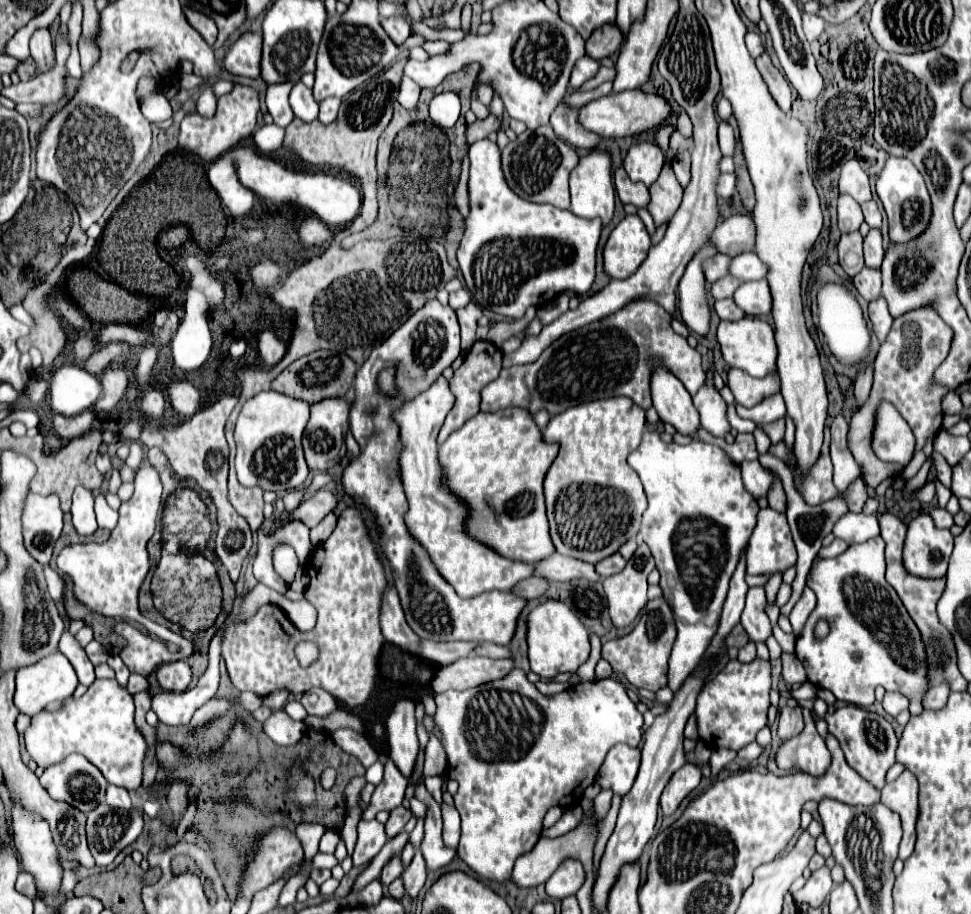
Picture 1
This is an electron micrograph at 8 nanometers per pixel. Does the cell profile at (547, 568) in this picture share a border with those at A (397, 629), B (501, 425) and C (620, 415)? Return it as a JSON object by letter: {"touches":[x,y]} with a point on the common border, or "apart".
{"A":"apart","B":{"touches":[545,558]},"C":{"touches":[574,557]}}

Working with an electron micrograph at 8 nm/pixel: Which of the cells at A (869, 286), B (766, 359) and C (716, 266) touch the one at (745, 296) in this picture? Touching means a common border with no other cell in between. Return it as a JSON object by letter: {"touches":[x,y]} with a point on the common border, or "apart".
{"A":"apart","B":{"touches":[757,316]},"C":"apart"}

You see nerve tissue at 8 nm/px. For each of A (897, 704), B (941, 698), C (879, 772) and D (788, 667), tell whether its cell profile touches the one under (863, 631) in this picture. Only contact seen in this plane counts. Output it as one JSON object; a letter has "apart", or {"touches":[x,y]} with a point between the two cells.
{"A":{"touches":[902,694]},"B":{"touches":[924,697]},"C":{"touches":[854,704]},"D":{"touches":[802,664]}}

